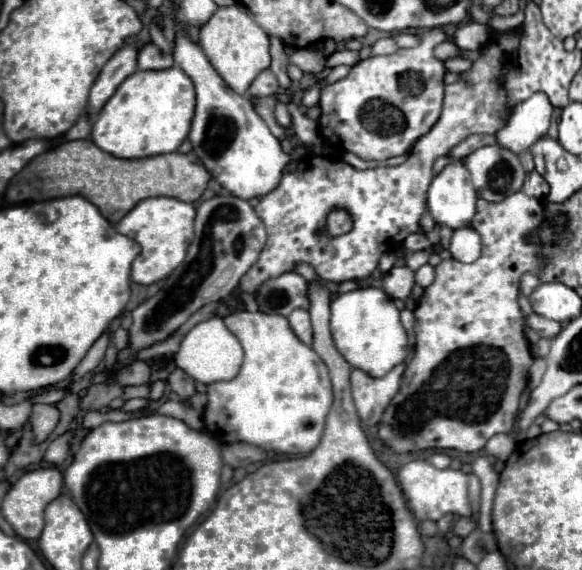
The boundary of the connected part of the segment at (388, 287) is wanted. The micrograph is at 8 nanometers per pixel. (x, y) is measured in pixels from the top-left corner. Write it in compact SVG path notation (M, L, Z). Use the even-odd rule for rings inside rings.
M396 265L382 277L382 289L392 299L406 299L412 287L414 287L414 271L410 271L406 265Z

